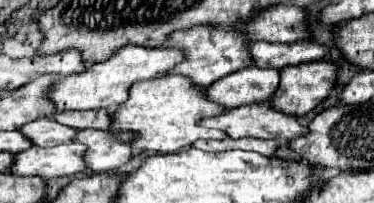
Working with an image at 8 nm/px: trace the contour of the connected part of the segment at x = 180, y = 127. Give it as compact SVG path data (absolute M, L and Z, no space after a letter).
M172 74L166 78L144 80L140 84L134 84L126 104L120 104L118 110L114 112L112 130L140 134L140 138L132 142L134 150L140 150L140 152L154 150L162 154L172 154L192 146L200 138L206 138L206 140L228 138L228 134L224 134L222 130L208 130L198 124L202 118L220 116L222 112L226 112L222 104L208 100L208 86L198 86L188 76Z

